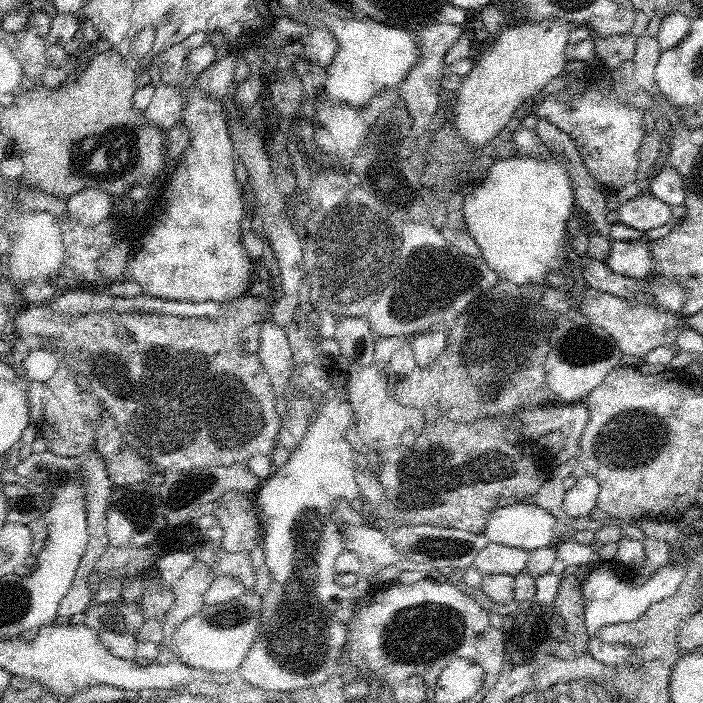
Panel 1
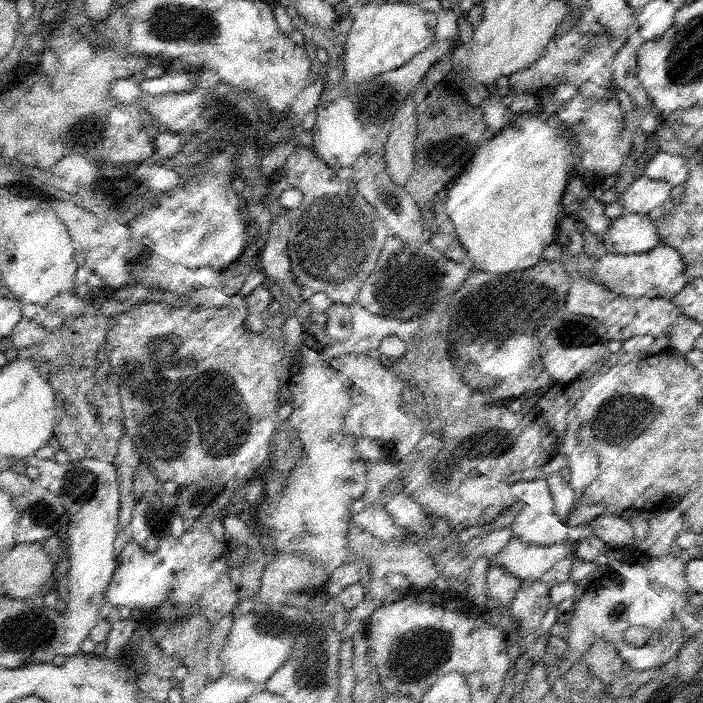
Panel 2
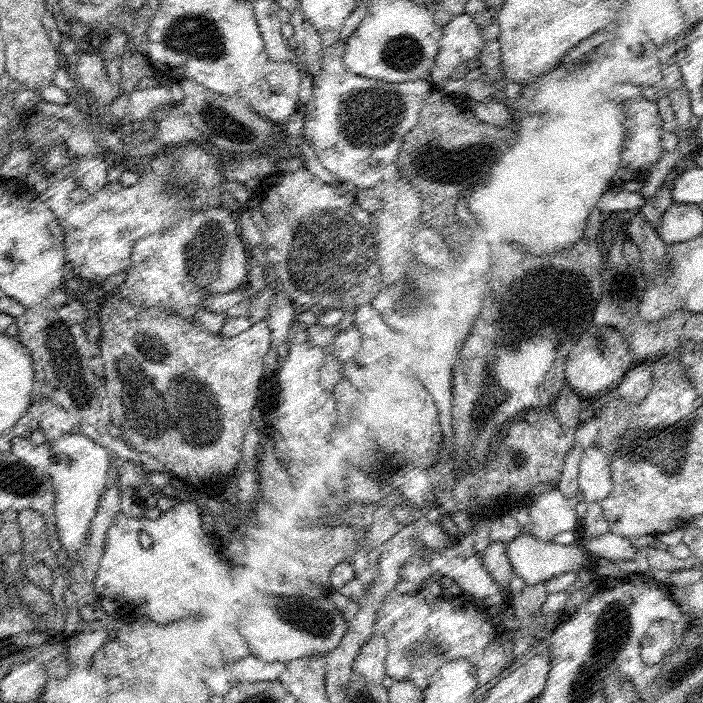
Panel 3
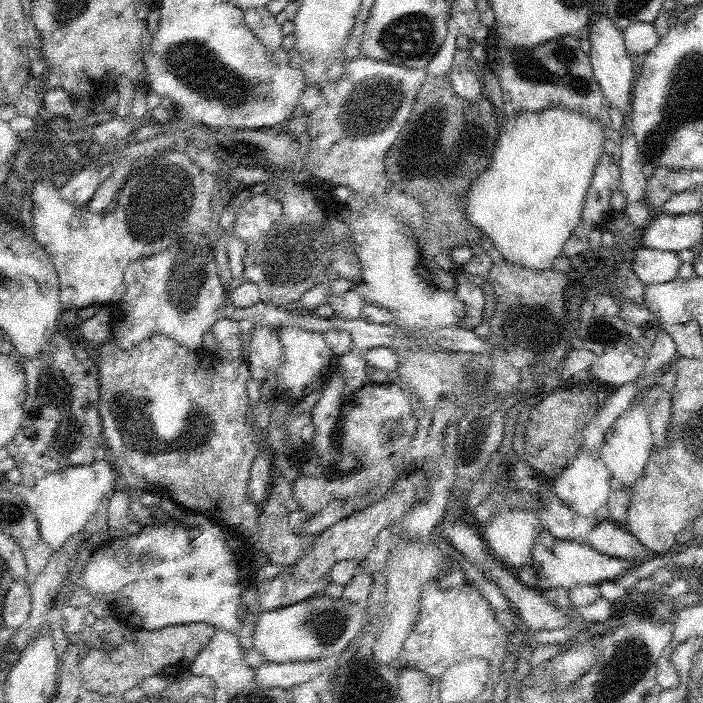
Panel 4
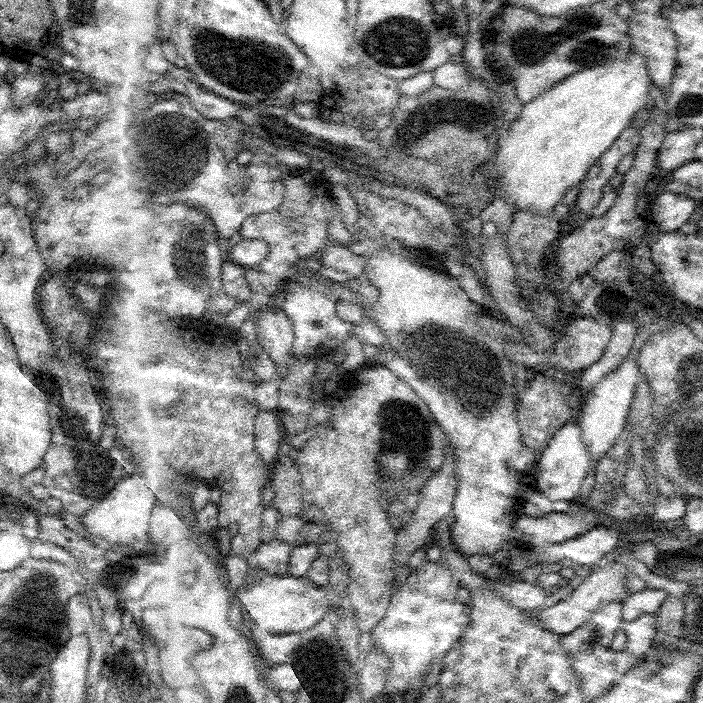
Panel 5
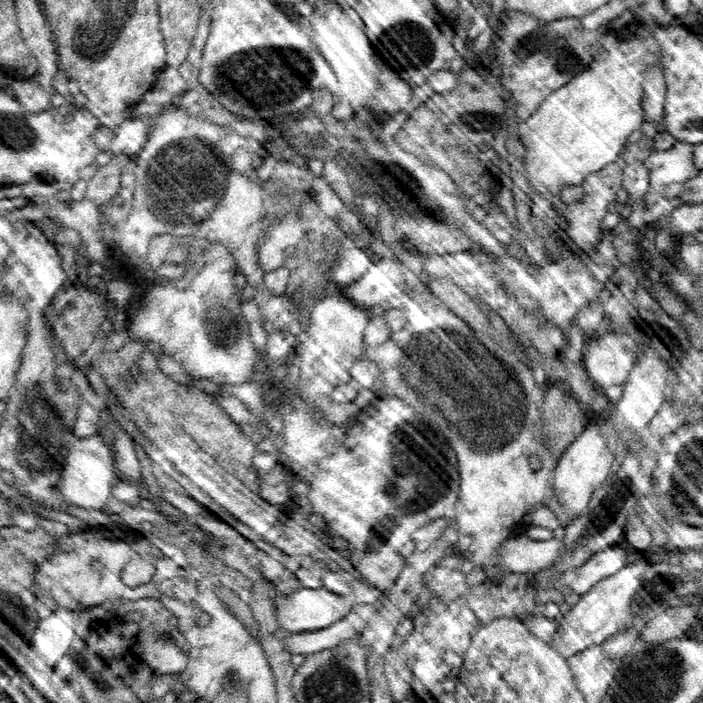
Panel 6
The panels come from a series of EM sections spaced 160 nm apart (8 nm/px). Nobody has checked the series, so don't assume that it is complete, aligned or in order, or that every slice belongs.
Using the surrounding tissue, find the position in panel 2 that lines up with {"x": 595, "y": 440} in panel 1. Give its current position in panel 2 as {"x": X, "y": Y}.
{"x": 586, "y": 423}

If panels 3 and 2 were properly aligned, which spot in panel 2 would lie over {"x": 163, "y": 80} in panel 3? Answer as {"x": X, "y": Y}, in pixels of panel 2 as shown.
{"x": 157, "y": 74}

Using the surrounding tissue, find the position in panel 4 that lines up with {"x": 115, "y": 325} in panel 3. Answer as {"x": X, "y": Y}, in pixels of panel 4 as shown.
{"x": 107, "y": 347}

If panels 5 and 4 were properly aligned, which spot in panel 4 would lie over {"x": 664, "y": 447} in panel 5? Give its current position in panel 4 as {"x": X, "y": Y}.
{"x": 696, "y": 457}

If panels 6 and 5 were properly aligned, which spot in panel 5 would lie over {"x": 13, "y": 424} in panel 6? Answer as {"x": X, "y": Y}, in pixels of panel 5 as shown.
{"x": 63, "y": 465}

